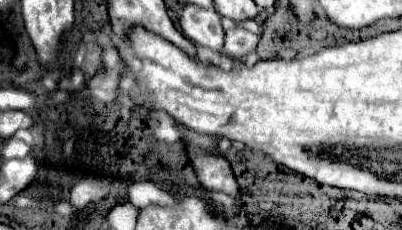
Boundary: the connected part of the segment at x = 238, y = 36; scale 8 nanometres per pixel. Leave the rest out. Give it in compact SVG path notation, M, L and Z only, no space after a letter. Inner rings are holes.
M234 28L226 32L226 44L224 50L230 58L234 60L242 60L246 54L254 52L256 46L260 42L260 36L244 30L244 28Z

